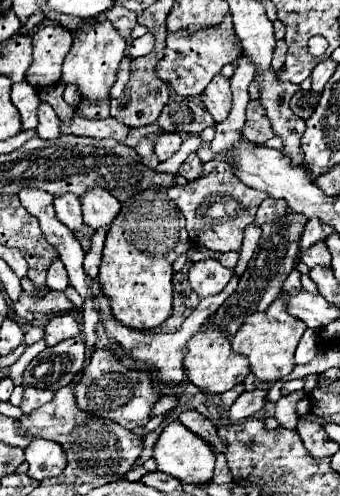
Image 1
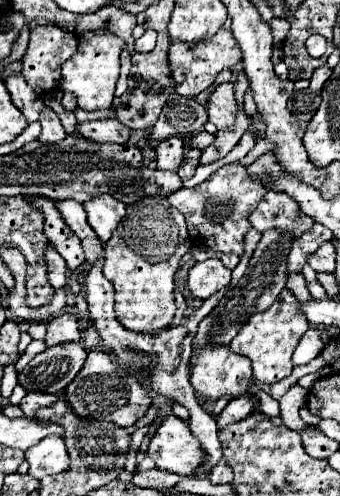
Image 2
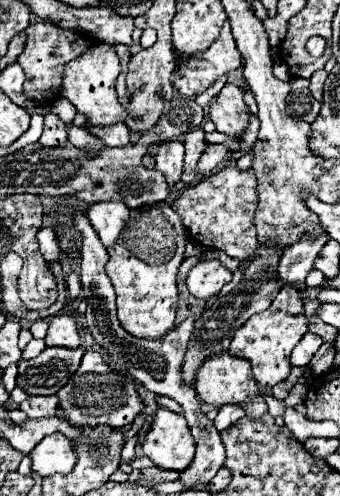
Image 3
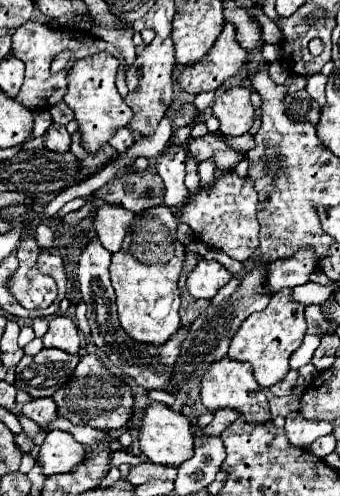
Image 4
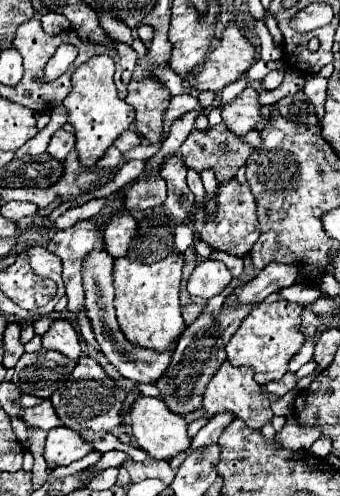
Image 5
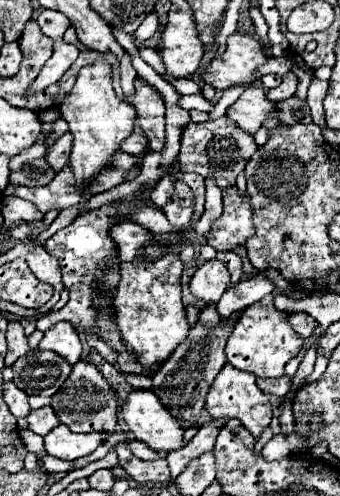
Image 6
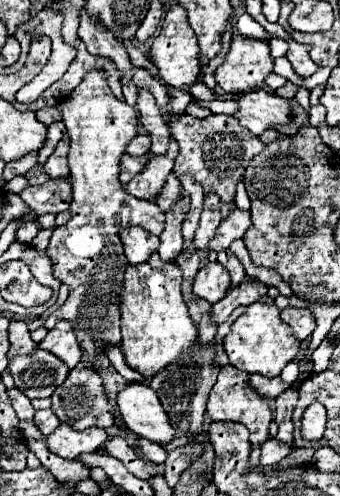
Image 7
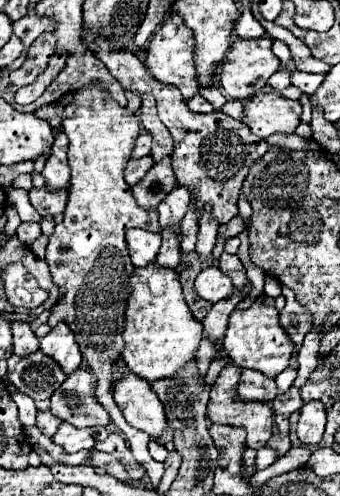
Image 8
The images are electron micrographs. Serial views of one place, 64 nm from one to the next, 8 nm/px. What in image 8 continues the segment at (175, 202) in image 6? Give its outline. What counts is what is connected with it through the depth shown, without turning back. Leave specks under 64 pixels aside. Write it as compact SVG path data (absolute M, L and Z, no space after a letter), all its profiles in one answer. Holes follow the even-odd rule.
M170 230L162 232L162 248L158 252L156 264L164 266L164 268L170 268L170 270L180 268L180 246L178 246L178 240L176 240L174 232L170 232Z

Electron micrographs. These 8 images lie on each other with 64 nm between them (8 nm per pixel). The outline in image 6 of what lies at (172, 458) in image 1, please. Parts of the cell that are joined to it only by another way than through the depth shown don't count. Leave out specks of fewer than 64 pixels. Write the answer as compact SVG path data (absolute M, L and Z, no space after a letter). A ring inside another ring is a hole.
M132 390L122 404L122 416L136 440L146 442L150 448L154 448L162 454L184 446L182 444L184 430L180 428L180 422L168 414L168 410L162 406L162 402L158 400L158 396L152 390Z

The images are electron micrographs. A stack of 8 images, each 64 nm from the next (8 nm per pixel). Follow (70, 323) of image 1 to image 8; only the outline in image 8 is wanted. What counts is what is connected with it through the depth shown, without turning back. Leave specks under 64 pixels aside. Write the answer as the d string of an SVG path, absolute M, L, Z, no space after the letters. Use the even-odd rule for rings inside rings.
M66 324L54 326L44 338L40 338L40 350L52 356L52 360L56 360L66 374L76 370L82 362L74 334Z

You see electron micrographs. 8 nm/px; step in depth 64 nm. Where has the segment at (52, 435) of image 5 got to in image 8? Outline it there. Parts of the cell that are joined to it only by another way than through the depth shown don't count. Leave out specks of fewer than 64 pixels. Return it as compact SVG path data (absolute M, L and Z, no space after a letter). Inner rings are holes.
M62 422L58 432L52 436L56 444L60 444L66 452L78 452L78 450L90 450L94 448L96 440L104 440L108 436L106 428L96 426L96 428L74 428L68 422Z

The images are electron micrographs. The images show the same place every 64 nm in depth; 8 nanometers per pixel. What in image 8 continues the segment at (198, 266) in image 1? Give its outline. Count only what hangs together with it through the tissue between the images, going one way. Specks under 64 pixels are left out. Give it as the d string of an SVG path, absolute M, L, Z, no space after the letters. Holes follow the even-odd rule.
M214 266L204 268L196 276L194 288L196 288L200 298L204 298L204 300L208 300L212 304L220 302L220 300L226 300L228 296L234 294L234 286L232 286L230 278L226 274L222 274L220 268L214 268Z

